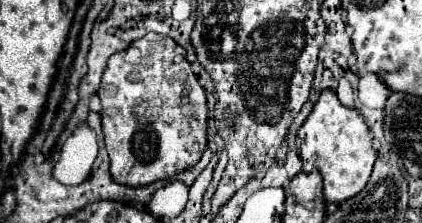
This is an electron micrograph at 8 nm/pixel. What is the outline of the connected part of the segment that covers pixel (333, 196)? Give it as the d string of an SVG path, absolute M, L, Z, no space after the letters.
M325 89L317 101L317 105L313 107L311 115L307 117L307 121L301 127L301 143L299 143L299 155L303 161L303 167L317 167L323 175L323 195L327 201L331 203L343 203L345 199L351 199L353 195L357 195L369 181L369 175L373 171L373 165L377 161L377 151L371 145L371 133L369 127L365 125L365 119L361 117L361 113L357 109L349 109L345 105L341 105L341 101L337 99L335 91Z

